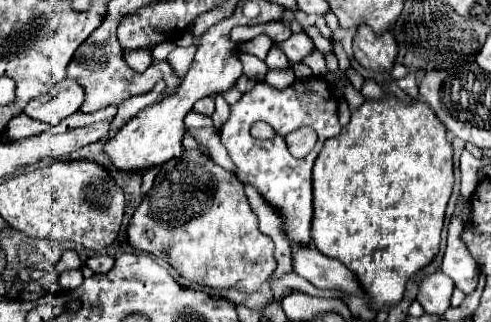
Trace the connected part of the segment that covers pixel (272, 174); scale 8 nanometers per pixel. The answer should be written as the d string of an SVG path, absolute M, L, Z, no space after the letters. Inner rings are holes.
M322 77L296 79L286 89L276 89L266 81L258 81L248 93L232 105L230 119L220 129L222 145L228 149L228 155L234 163L234 175L252 187L264 197L264 201L278 211L282 229L288 235L292 247L312 245L310 227L312 227L312 165L326 139L340 133L338 123L338 99L330 91L330 85ZM256 121L268 121L274 129L274 137L268 141L254 139L250 135L250 125ZM304 125L310 125L318 133L316 147L302 159L294 159L286 147L286 135Z

